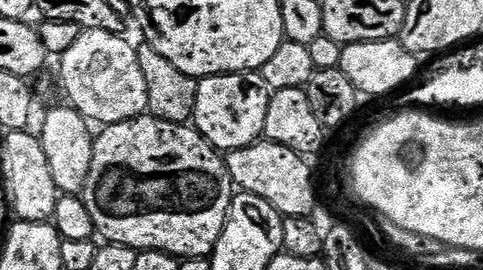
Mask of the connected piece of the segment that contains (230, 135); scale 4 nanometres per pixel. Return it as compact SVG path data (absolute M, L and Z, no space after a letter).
M228 72L224 76L205 76L198 86L200 103L194 106L192 120L213 148L227 154L257 143L264 135L266 110L272 92L259 72Z

